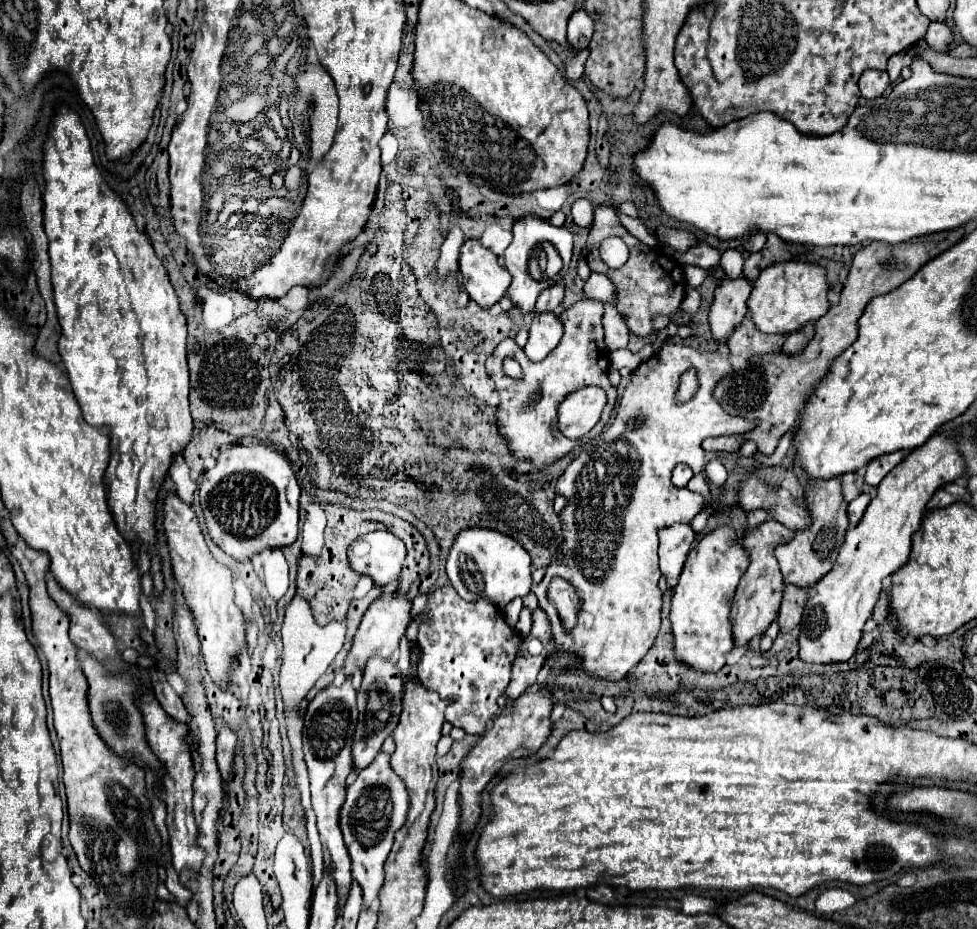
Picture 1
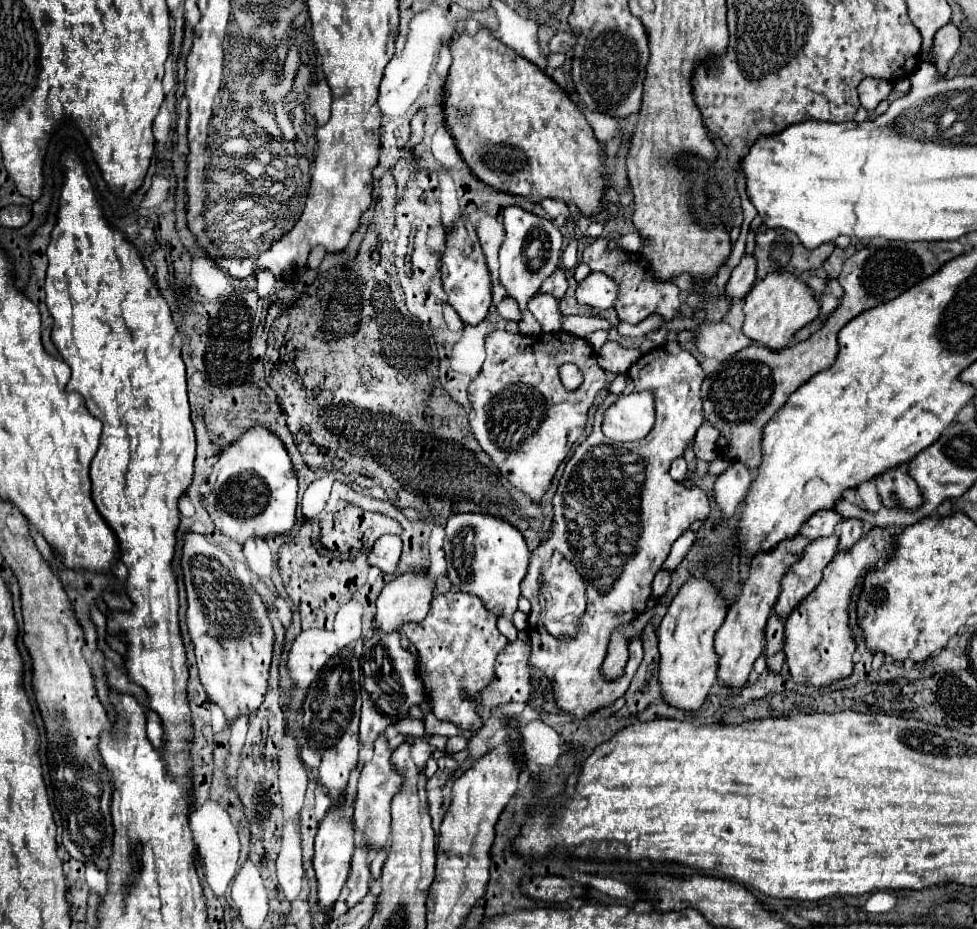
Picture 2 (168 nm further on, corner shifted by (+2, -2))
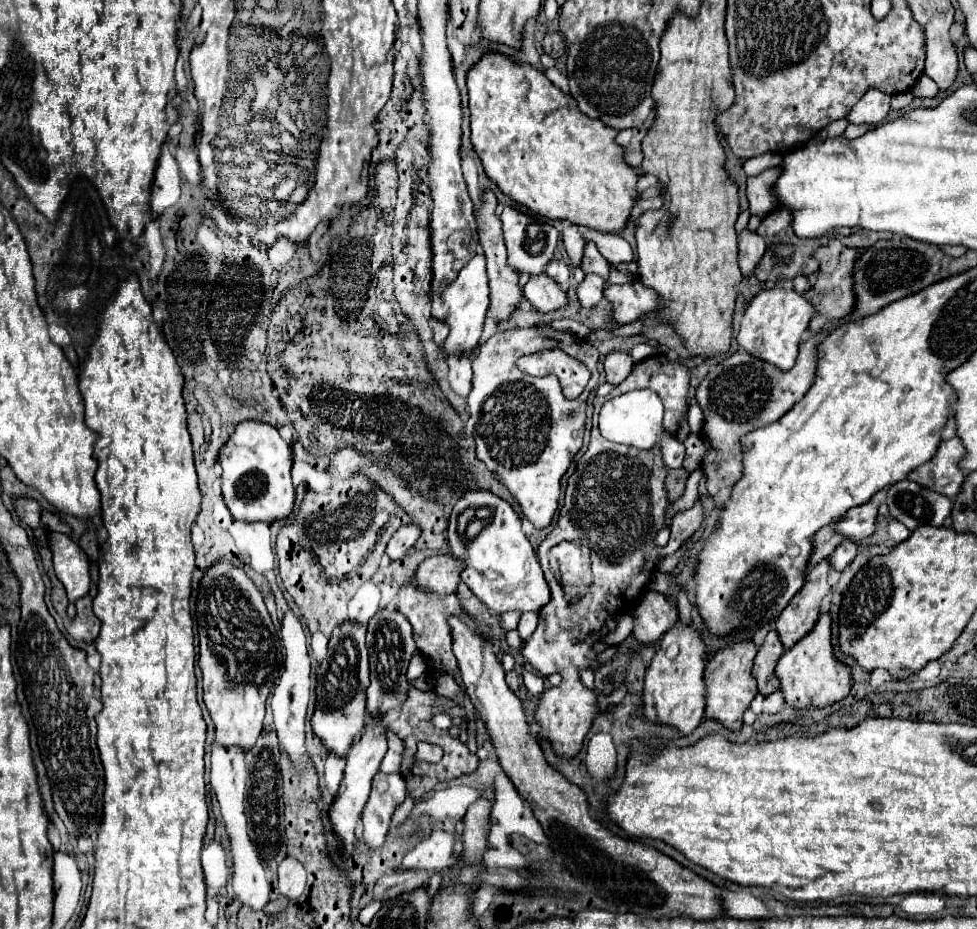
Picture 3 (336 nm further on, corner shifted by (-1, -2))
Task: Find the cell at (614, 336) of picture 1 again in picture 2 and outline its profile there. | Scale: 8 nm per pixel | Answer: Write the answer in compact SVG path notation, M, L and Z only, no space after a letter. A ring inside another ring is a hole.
M606 341L604 347L598 353L598 365L602 365L604 371L622 375L630 369L630 365L640 357L640 353L634 353L632 349L624 349L622 345L614 341Z

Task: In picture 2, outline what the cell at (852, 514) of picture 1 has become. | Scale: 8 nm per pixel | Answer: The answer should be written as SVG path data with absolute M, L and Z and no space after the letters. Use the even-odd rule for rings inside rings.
M848 519L838 525L838 539L840 539L840 549L838 551L848 551L858 539L862 537L862 521L860 519Z

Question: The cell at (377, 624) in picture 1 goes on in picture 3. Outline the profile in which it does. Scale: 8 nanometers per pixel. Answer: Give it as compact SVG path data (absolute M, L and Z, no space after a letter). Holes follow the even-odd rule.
M433 555L417 567L409 583L415 585L421 593L431 593L441 599L455 593L461 579L461 569L463 565L459 561L453 561L453 557L449 555Z

